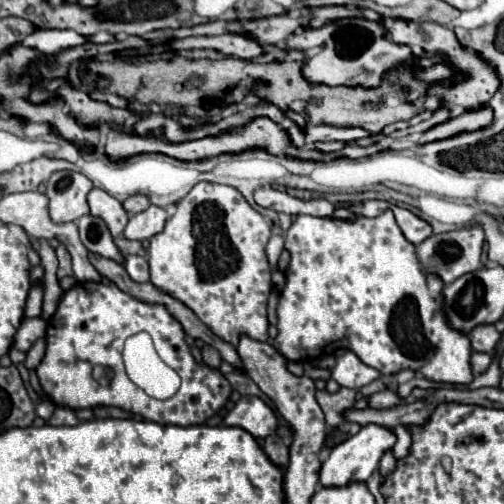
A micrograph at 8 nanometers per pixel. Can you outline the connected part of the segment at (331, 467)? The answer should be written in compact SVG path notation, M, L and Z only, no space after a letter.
M365 425L361 427L361 431L353 437L349 437L345 443L339 443L331 455L327 457L327 461L321 465L319 471L319 483L321 485L349 485L353 481L361 481L365 483L371 473L377 469L381 455L391 449L395 445L395 433L391 433L389 429L381 427L381 425Z

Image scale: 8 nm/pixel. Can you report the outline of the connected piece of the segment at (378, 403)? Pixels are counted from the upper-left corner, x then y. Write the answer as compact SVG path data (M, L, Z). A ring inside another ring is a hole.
M389 389L379 391L379 393L369 397L369 407L371 409L387 409L387 407L393 407L393 405L399 405L399 403L403 403L403 401Z

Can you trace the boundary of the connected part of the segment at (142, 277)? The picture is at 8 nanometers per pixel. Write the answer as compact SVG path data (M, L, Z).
M127 255L125 261L123 261L123 267L125 267L125 271L129 273L129 277L135 283L147 283L149 281L149 265L147 265L145 257L141 257L141 255Z

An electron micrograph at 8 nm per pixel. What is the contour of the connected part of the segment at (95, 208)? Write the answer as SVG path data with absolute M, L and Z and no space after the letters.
M91 189L87 203L89 203L91 215L101 217L105 221L109 233L113 233L113 237L123 233L123 229L129 221L129 215L125 213L125 209L121 207L121 203L115 197L105 193L103 189Z

